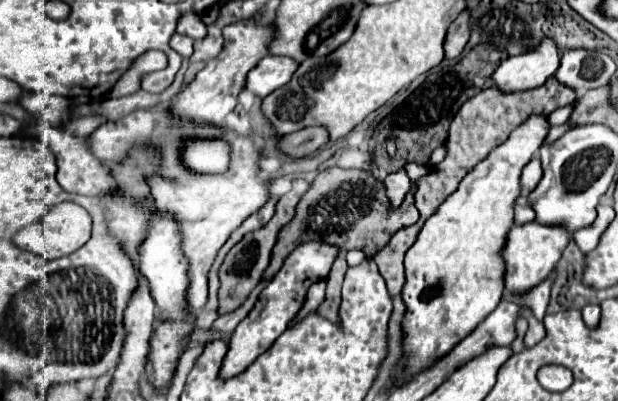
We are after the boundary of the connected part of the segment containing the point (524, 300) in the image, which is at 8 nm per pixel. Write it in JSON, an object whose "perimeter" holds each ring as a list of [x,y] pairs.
{"perimeter":[[[552,276],[546,278],[542,284],[538,284],[536,288],[532,288],[528,294],[524,294],[520,298],[508,296],[508,294],[504,298],[512,300],[512,302],[518,302],[518,304],[526,304],[528,308],[532,308],[534,316],[542,322],[546,316],[546,304],[548,304],[548,298],[550,298],[550,282],[552,282]]]}

